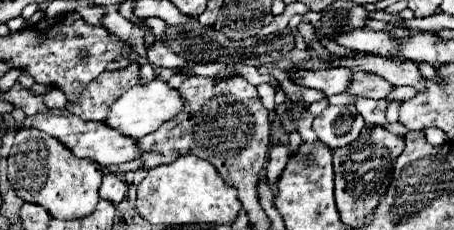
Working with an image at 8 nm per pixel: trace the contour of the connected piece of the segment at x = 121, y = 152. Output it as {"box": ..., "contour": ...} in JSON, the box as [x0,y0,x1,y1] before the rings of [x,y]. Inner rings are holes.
{"box":[21,109,143,167],"contour":[[[51,109],[43,115],[35,115],[35,117],[27,117],[21,127],[35,127],[45,131],[47,135],[59,139],[65,147],[69,147],[77,157],[85,157],[91,159],[95,163],[99,163],[101,167],[109,167],[109,165],[121,165],[125,161],[131,159],[139,159],[143,155],[143,151],[139,149],[135,139],[129,139],[129,135],[123,135],[119,129],[107,125],[105,121],[83,121],[77,115],[69,113],[67,109]]]}

